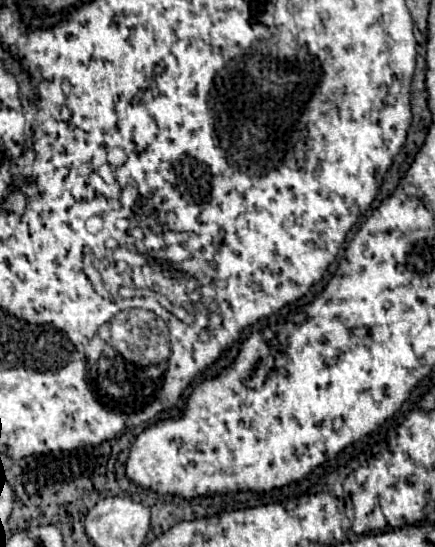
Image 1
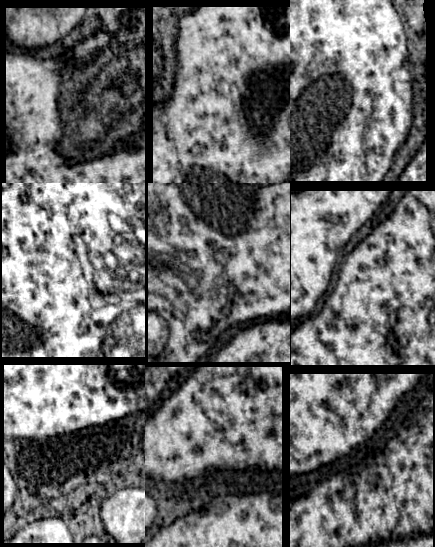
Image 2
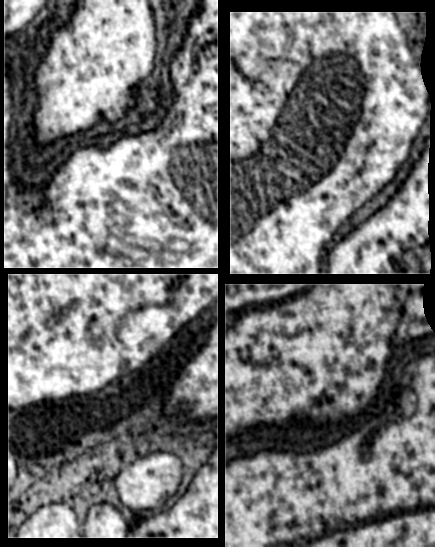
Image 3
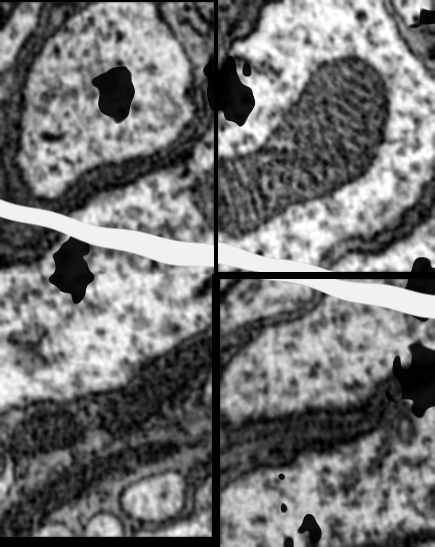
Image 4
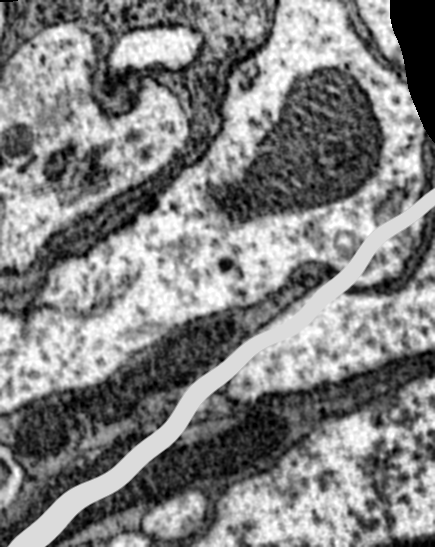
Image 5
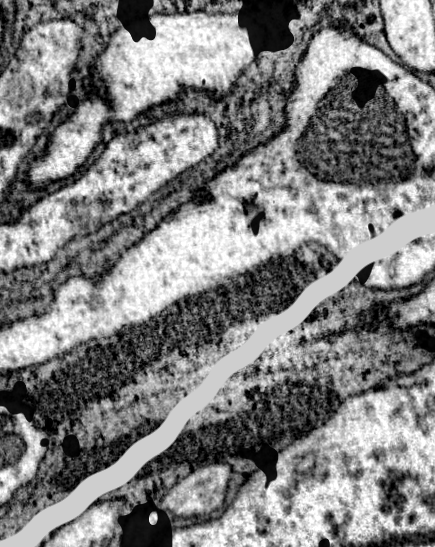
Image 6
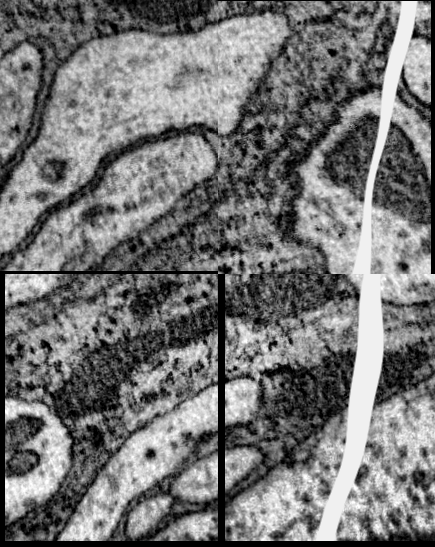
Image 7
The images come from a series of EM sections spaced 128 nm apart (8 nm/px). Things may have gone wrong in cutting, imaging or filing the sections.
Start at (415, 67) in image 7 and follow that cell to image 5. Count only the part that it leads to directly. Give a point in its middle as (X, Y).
(382, 6)

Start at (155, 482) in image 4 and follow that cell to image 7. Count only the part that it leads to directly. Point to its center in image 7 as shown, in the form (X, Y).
(205, 481)

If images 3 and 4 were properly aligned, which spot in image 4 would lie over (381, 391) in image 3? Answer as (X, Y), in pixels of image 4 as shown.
(383, 421)

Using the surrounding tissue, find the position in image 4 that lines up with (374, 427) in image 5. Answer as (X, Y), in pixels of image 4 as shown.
(376, 424)

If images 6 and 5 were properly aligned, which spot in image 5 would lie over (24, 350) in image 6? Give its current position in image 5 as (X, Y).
(15, 372)

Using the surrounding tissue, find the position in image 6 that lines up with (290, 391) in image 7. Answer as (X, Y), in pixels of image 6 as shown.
(295, 397)

